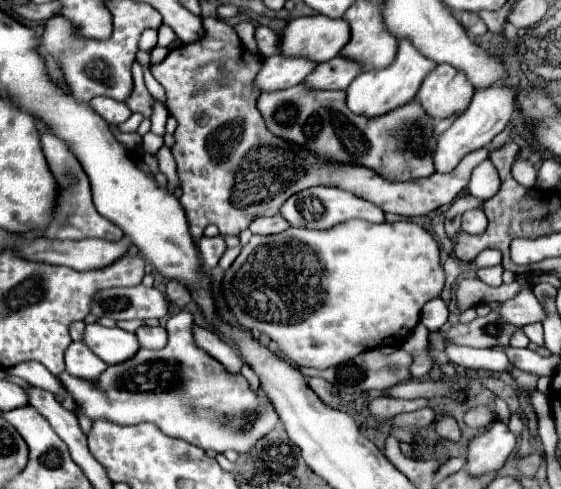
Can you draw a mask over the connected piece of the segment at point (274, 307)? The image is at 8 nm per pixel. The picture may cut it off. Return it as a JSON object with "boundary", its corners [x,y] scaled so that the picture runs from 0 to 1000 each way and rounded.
{"boundary":[[[627,448],[620,456],[606,456],[585,472],[553,472],[553,468],[528,468],[517,464],[506,476],[496,481],[453,481],[442,501],[431,505],[428,521],[414,538],[414,546],[403,554],[396,571],[396,595],[399,611],[421,652],[424,665],[439,673],[460,673],[463,681],[478,681],[485,697],[496,701],[499,718],[531,751],[563,751],[563,755],[585,755],[602,742],[613,742],[627,730],[635,730],[645,718],[670,714],[670,710],[713,710],[720,701],[720,689],[745,665],[752,628],[774,611],[784,607],[791,591],[791,550],[784,542],[784,509],[774,485],[749,460],[734,452],[706,452],[706,456],[656,456],[645,448]]]}

